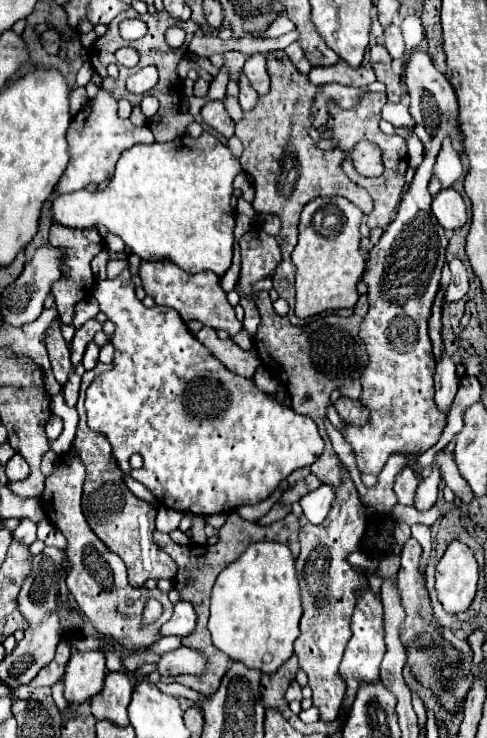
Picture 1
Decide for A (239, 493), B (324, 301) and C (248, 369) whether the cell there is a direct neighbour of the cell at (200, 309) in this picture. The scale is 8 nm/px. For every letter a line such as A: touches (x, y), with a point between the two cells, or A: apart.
A: touches (175, 309)
B: apart
C: touches (211, 327)

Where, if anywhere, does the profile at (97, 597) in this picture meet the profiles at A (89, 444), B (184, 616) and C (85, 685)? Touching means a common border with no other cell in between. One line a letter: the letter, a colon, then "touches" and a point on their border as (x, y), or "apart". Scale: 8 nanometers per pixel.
A: touches (94, 532)
B: touches (166, 621)
C: apart

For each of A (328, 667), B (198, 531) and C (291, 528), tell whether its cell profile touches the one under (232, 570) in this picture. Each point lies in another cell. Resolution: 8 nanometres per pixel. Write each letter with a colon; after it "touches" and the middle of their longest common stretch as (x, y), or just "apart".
A: touches (301, 605)
B: apart
C: touches (228, 564)

